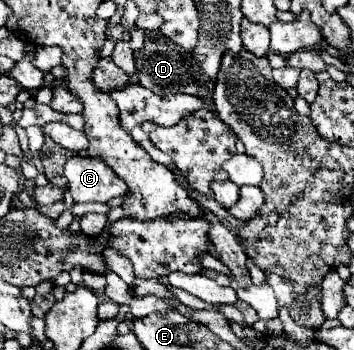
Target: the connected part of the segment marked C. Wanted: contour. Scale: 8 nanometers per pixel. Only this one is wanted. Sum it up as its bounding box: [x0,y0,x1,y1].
[65,156,127,202]

